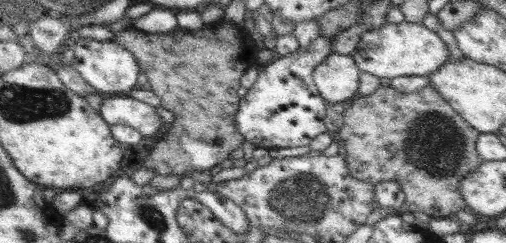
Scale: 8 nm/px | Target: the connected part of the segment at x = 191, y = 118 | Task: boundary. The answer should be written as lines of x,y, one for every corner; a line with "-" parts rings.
223,21
213,25
204,25
200,31
188,31
182,28
163,34
144,33
132,25
125,25
123,31
114,35
113,42
129,51
138,61
140,72
147,76
152,90
159,96
160,107
173,112
173,127
157,141
152,151
146,156
141,167
146,167
157,174
175,174
181,177
190,171
217,170
231,152
241,148
244,137
237,130
235,117
239,110
240,98
237,89
239,79
250,67
257,66
258,47
249,39
245,29
237,28

